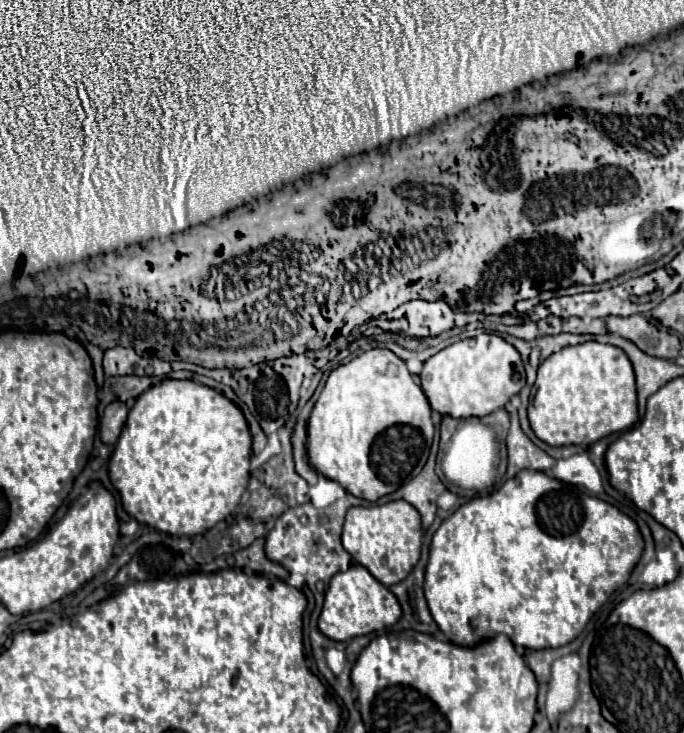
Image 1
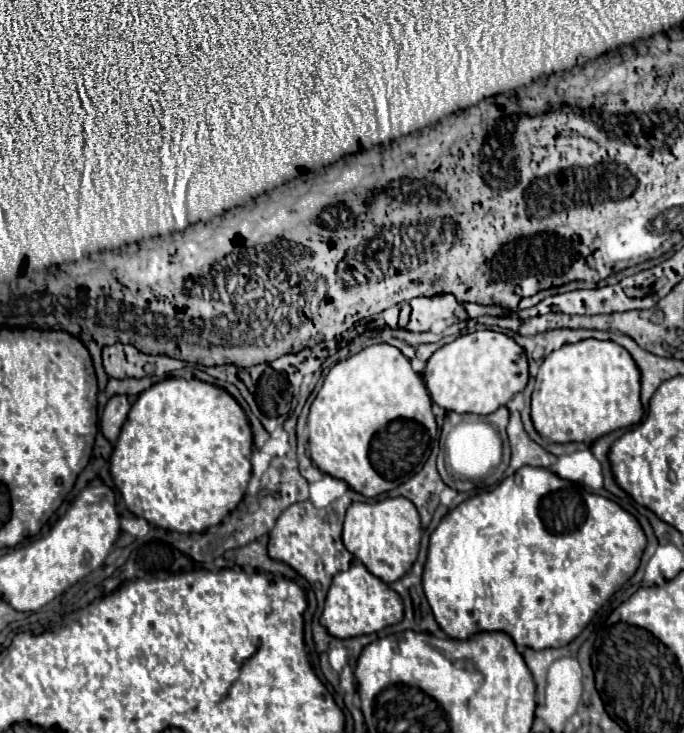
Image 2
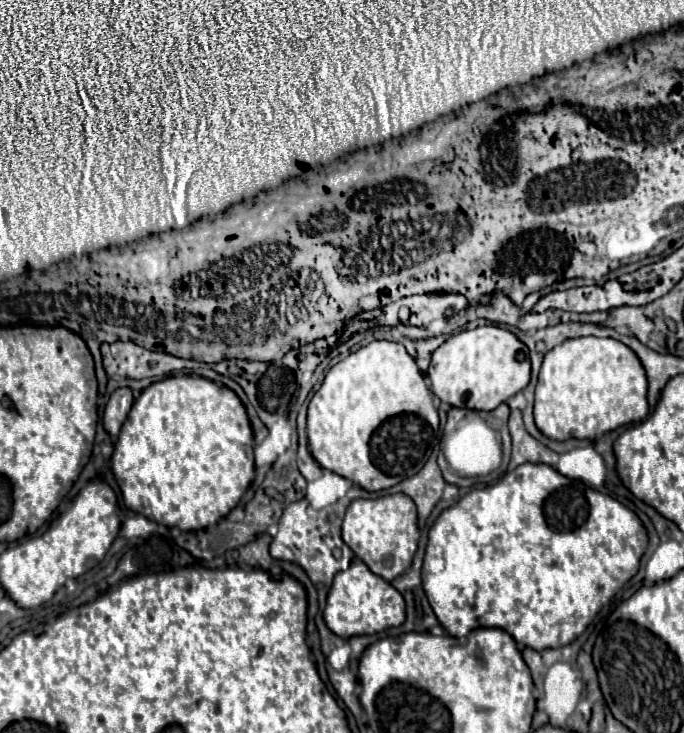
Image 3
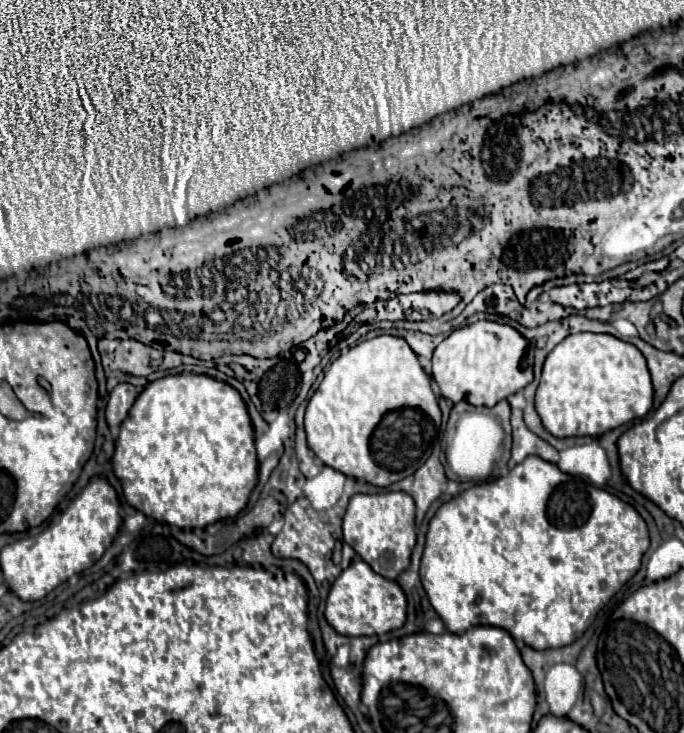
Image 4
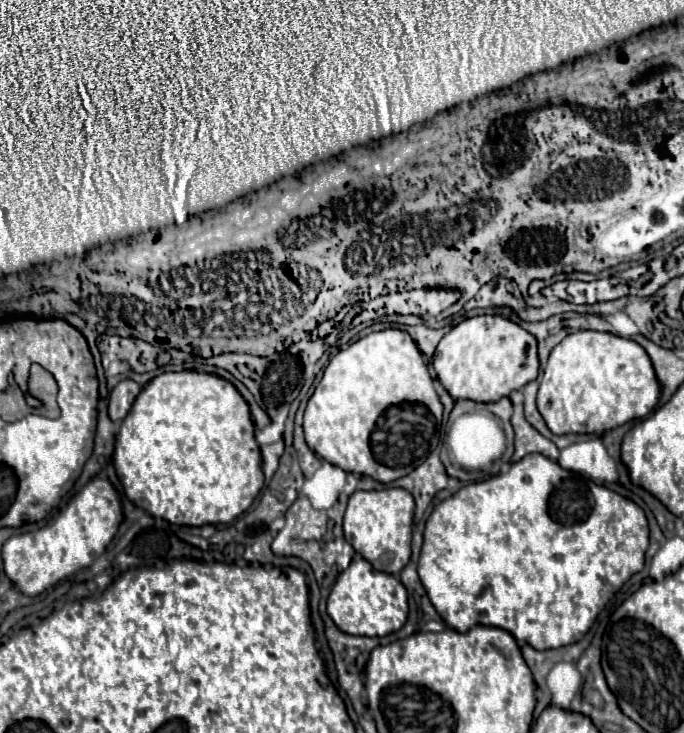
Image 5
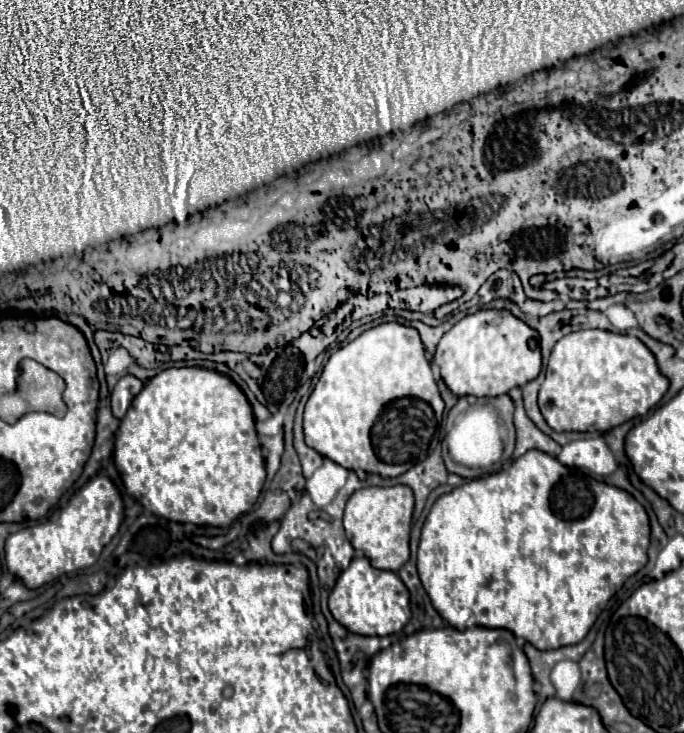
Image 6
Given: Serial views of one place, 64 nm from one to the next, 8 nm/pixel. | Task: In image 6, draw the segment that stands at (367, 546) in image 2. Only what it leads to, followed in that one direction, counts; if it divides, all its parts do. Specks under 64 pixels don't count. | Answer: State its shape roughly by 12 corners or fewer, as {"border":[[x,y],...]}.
{"border":[[408,486],[362,488],[344,510],[348,542],[374,568],[410,558]]}

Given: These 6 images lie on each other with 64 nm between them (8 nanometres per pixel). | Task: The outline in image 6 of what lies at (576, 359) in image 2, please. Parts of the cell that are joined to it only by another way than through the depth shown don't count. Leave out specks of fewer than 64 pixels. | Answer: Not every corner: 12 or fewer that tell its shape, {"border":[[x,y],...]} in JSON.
{"border":[[634,336],[552,348],[538,406],[556,432],[608,432],[668,390]]}

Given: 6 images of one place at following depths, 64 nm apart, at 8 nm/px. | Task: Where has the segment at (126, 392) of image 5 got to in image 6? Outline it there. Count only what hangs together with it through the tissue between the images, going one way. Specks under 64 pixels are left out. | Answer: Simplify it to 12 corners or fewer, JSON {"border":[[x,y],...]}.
{"border":[[130,374],[118,380],[110,402],[112,414],[124,418],[134,396],[142,390]]}

